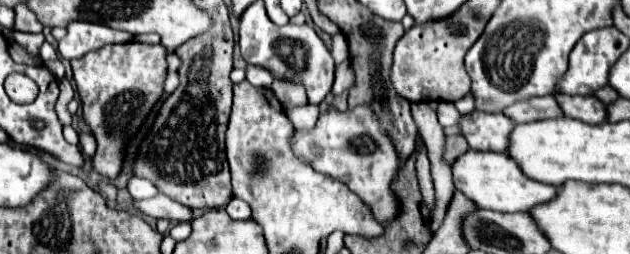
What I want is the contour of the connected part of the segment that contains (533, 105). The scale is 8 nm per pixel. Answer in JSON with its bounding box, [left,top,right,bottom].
[503,94,563,124]

